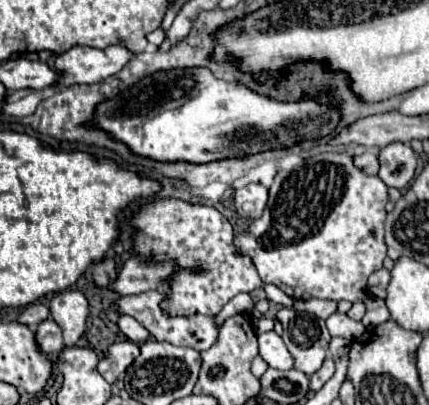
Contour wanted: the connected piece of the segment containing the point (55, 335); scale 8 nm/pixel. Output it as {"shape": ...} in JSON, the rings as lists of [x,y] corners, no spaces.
{"shape":[[[46,319],[46,321],[42,321],[38,325],[38,329],[36,329],[36,341],[38,341],[40,349],[46,355],[50,355],[50,357],[58,355],[62,351],[62,347],[64,347],[62,329],[58,327],[58,323],[54,319]]]}

